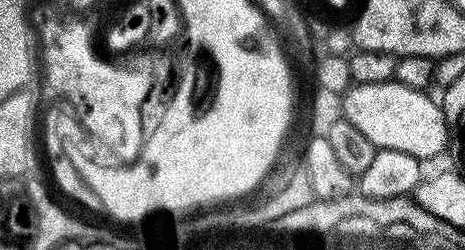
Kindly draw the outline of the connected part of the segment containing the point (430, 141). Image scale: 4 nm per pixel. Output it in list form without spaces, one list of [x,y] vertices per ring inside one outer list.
[[[396,80],[353,84],[340,99],[342,101],[340,113],[351,124],[355,124],[355,128],[359,128],[359,132],[363,132],[363,136],[367,136],[367,140],[371,140],[371,144],[375,144],[378,150],[398,150],[407,152],[416,158],[428,160],[428,158],[435,157],[436,154],[446,153],[449,129],[445,126],[444,109],[438,103],[436,106],[427,95],[429,94],[425,90],[407,87]]]

